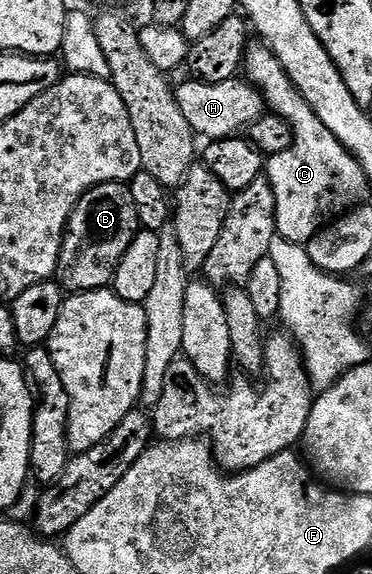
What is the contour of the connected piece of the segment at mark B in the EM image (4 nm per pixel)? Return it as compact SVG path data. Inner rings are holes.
M125 183L98 184L80 198L66 223L62 249L58 259L57 283L67 293L94 292L114 279L118 259L128 250L140 231L136 206Z

